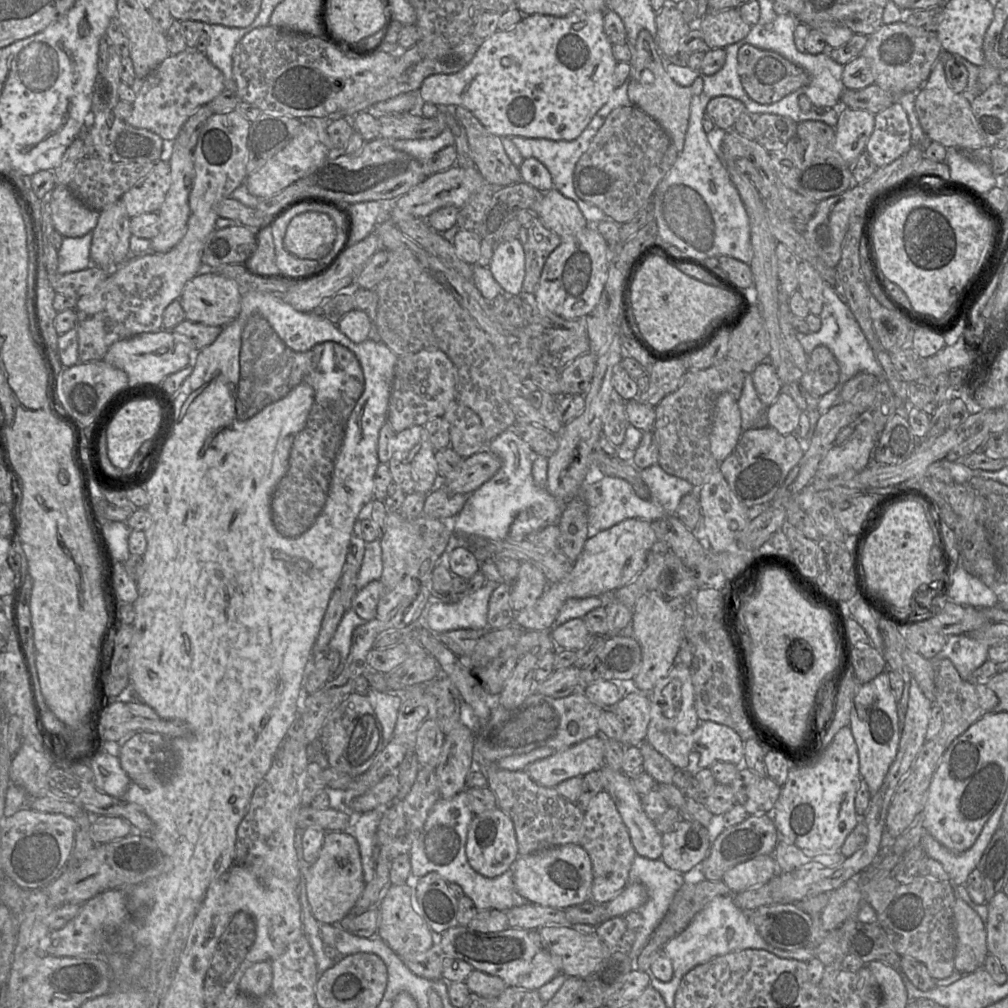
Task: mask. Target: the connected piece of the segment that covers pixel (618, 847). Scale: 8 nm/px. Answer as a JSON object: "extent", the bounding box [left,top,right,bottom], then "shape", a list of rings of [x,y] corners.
{"extent":[579,791,636,904],"shape":[[[606,791],[594,796],[584,812],[583,835],[579,845],[588,853],[592,863],[593,882],[588,902],[606,904],[628,885],[629,871],[636,856],[629,832]]]}

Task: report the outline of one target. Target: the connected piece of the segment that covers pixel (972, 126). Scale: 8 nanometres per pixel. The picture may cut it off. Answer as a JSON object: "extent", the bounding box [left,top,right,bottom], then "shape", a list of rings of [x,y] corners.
{"extent":[915,60,986,153],"shape":[[[937,60],[924,85],[916,92],[915,110],[928,141],[937,142],[948,150],[965,153],[986,152],[985,142],[980,135],[971,110],[972,96],[954,92],[947,83],[944,61]]]}

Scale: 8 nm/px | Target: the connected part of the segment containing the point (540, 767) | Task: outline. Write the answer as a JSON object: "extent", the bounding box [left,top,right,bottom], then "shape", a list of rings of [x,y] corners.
{"extent":[524,735,605,788],"shape":[[[597,735],[530,763],[524,771],[538,785],[554,788],[565,780],[583,777],[605,765],[604,737]]]}

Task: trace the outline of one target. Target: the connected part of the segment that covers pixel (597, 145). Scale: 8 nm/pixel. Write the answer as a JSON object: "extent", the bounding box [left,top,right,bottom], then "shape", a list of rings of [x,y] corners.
{"extent":[573,105,679,224],"shape":[[[634,105],[618,107],[606,118],[588,149],[578,160],[573,186],[577,196],[603,211],[618,224],[632,220],[649,202],[679,152],[651,116]]]}

